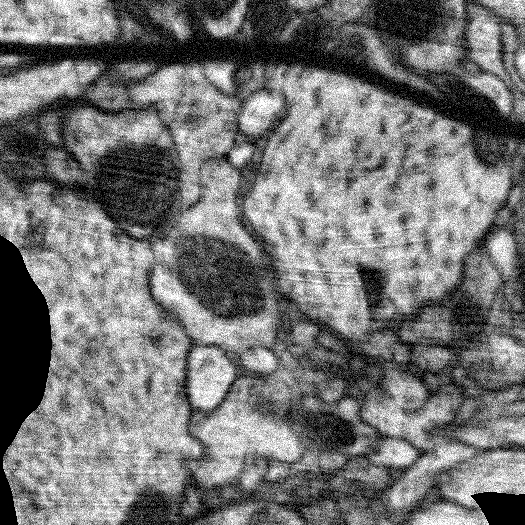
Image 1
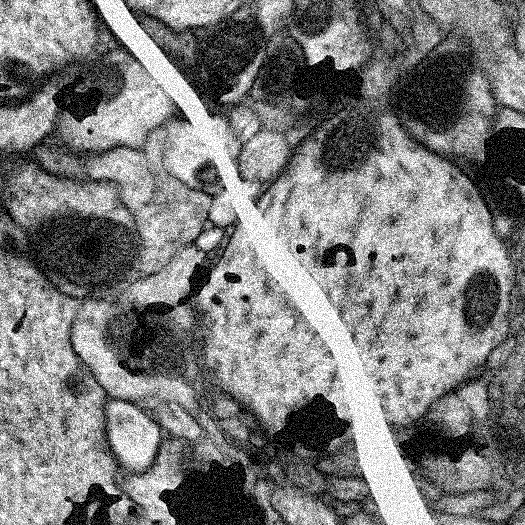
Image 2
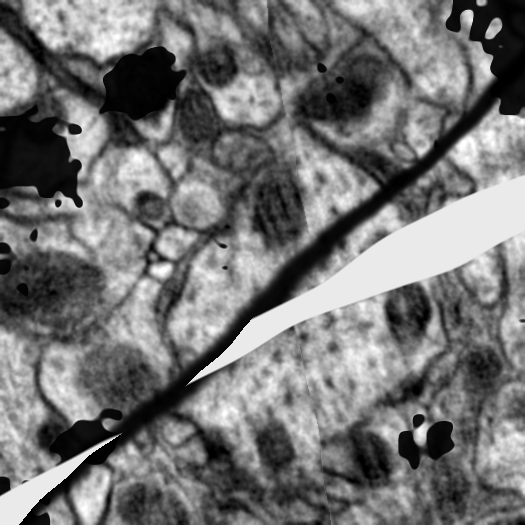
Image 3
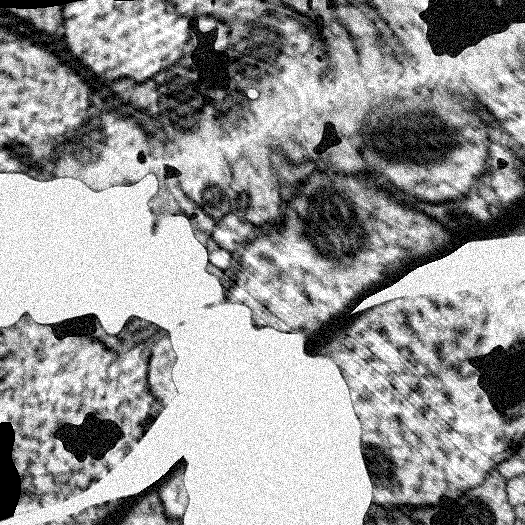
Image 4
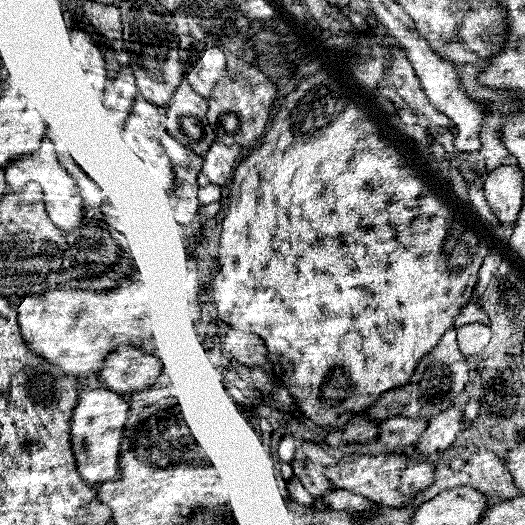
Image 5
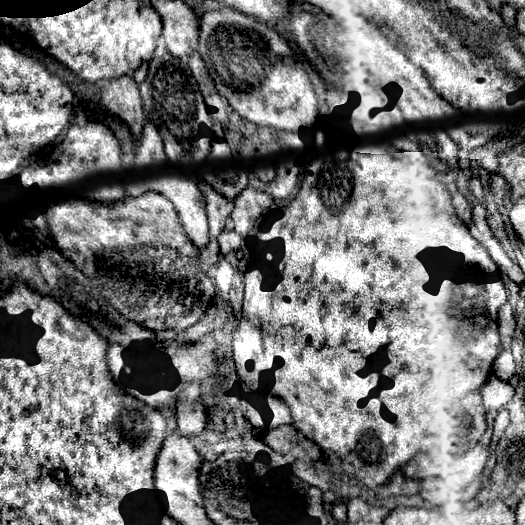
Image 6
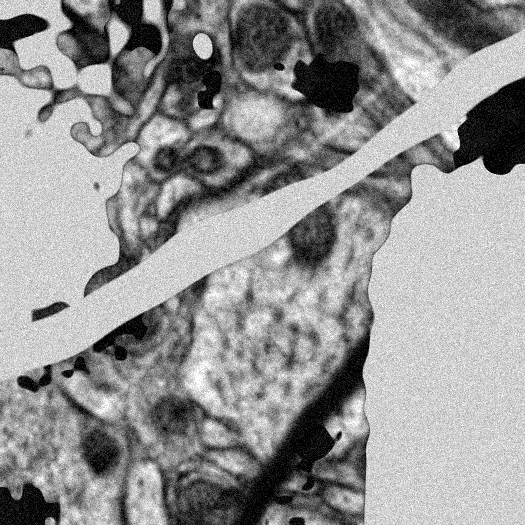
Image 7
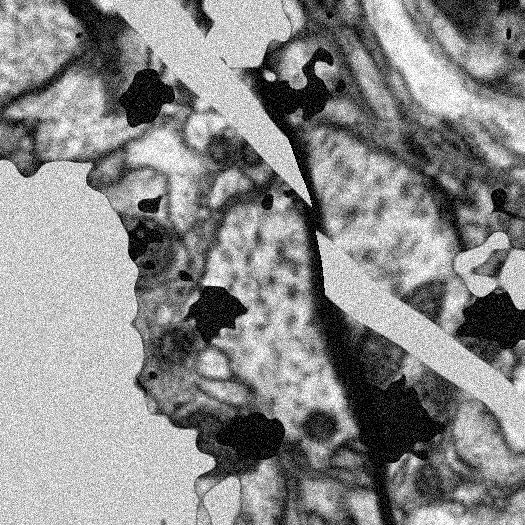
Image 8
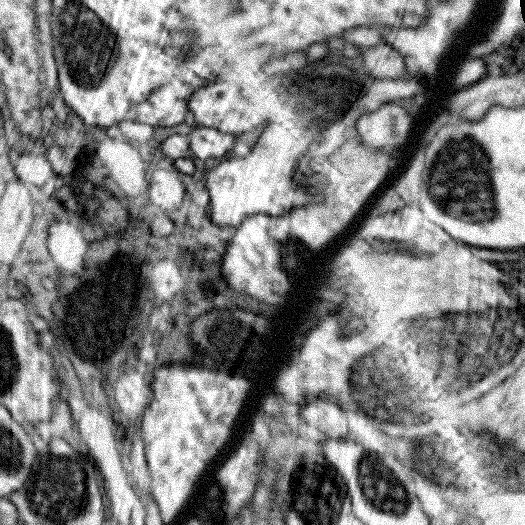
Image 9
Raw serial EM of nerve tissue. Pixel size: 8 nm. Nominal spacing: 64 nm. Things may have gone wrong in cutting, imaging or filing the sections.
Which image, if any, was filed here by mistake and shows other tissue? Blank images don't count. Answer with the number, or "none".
9

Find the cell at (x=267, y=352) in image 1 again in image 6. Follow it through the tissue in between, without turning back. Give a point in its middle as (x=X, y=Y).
(x=192, y=419)

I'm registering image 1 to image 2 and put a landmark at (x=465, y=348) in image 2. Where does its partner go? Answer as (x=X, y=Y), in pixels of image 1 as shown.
(x=485, y=190)

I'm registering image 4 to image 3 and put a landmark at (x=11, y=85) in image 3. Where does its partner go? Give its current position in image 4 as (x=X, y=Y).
(x=61, y=112)

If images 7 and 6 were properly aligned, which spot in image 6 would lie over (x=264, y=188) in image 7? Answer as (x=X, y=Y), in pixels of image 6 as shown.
(x=317, y=187)

